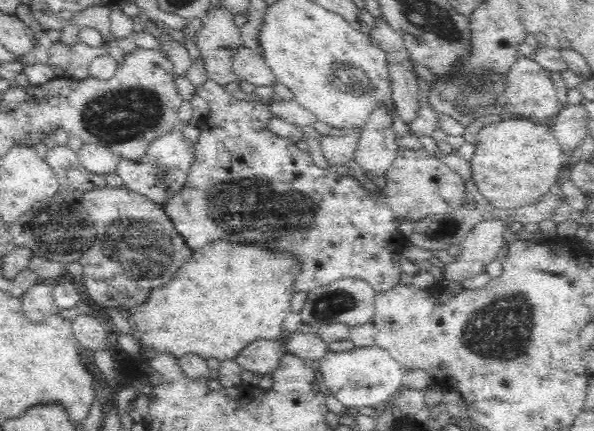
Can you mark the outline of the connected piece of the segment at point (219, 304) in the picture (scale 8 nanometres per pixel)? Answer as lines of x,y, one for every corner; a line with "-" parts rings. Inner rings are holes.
217,239
194,250
193,257
178,269
170,283
156,288
145,305
131,311
131,336
141,343
143,353
148,348
159,348
173,352
177,357
195,353
205,359
216,358
219,361
234,359
243,347
257,339
281,341
286,337
285,319
292,314
291,298
297,293
303,270
302,256
290,248
271,249
261,243

